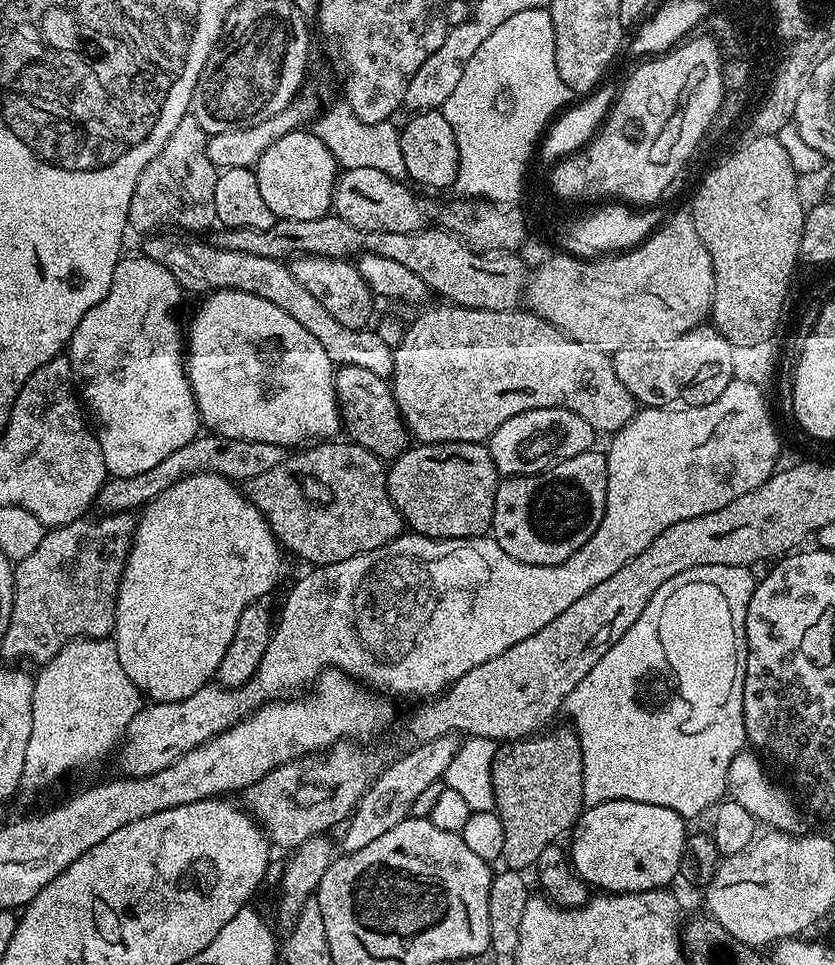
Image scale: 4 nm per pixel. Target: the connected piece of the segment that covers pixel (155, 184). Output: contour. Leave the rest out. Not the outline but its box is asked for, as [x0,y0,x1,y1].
[128,114,218,234]

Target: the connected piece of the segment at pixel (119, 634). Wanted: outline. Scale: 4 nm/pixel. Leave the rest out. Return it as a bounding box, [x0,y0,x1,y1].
[114,472,282,701]

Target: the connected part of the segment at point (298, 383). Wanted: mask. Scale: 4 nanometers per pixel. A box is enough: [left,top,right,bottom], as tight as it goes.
[186,288,342,446]

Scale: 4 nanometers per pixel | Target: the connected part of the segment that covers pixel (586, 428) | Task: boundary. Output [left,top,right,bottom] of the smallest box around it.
[486,408,594,478]

